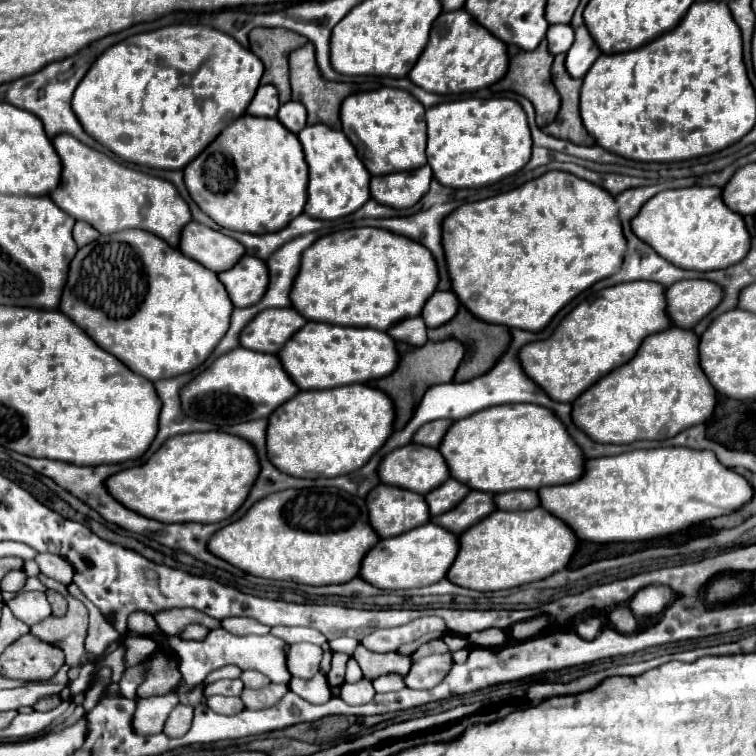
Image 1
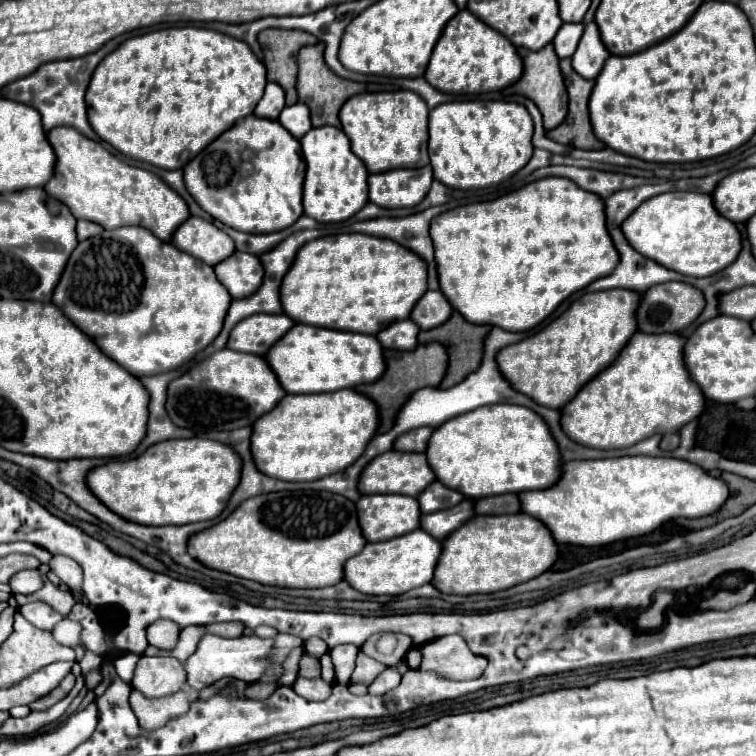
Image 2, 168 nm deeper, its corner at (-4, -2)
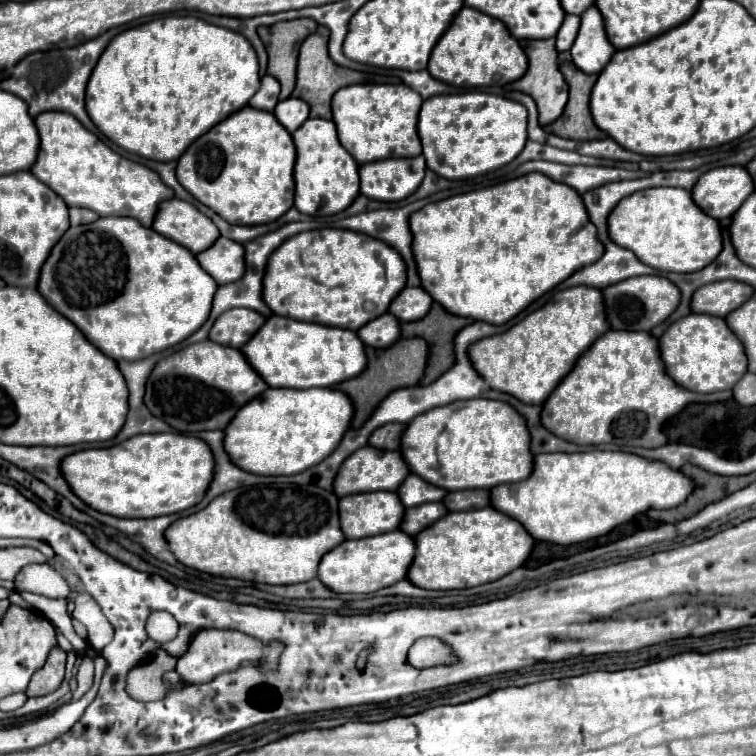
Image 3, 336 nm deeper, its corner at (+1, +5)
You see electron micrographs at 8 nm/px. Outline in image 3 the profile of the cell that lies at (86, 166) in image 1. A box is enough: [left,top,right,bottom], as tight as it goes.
[30,112,174,228]

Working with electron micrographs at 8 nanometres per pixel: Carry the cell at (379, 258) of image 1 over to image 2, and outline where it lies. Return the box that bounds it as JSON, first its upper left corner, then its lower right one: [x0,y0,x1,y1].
[279,233,427,335]

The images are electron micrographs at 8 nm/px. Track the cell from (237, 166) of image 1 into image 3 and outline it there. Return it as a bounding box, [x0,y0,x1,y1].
[176,106,296,226]

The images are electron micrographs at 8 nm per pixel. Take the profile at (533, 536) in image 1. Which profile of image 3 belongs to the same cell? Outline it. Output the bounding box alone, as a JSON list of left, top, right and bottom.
[408,506,534,590]

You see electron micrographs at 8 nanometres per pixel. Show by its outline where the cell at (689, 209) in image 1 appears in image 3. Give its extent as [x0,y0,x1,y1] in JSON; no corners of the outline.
[608,188,722,272]

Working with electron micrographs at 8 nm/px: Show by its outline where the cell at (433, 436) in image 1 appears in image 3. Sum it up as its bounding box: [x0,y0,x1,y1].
[370,424,406,450]

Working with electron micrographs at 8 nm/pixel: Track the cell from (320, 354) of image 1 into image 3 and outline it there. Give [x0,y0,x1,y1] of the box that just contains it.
[242,314,368,388]

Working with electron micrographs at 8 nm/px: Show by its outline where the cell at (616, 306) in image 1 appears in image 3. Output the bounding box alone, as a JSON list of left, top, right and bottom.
[470,286,610,404]

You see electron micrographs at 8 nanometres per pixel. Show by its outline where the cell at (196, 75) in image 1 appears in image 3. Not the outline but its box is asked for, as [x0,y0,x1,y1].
[86,16,260,162]

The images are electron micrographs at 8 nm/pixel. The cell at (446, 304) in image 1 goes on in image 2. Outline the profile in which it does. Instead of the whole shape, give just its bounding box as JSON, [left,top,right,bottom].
[409,291,451,329]

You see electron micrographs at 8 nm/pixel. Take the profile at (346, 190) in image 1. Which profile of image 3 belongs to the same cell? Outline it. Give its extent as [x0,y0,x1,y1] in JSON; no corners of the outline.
[292,118,360,216]

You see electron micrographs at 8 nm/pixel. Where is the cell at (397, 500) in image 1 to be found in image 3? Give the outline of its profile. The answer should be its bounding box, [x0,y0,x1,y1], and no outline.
[340,492,404,538]

